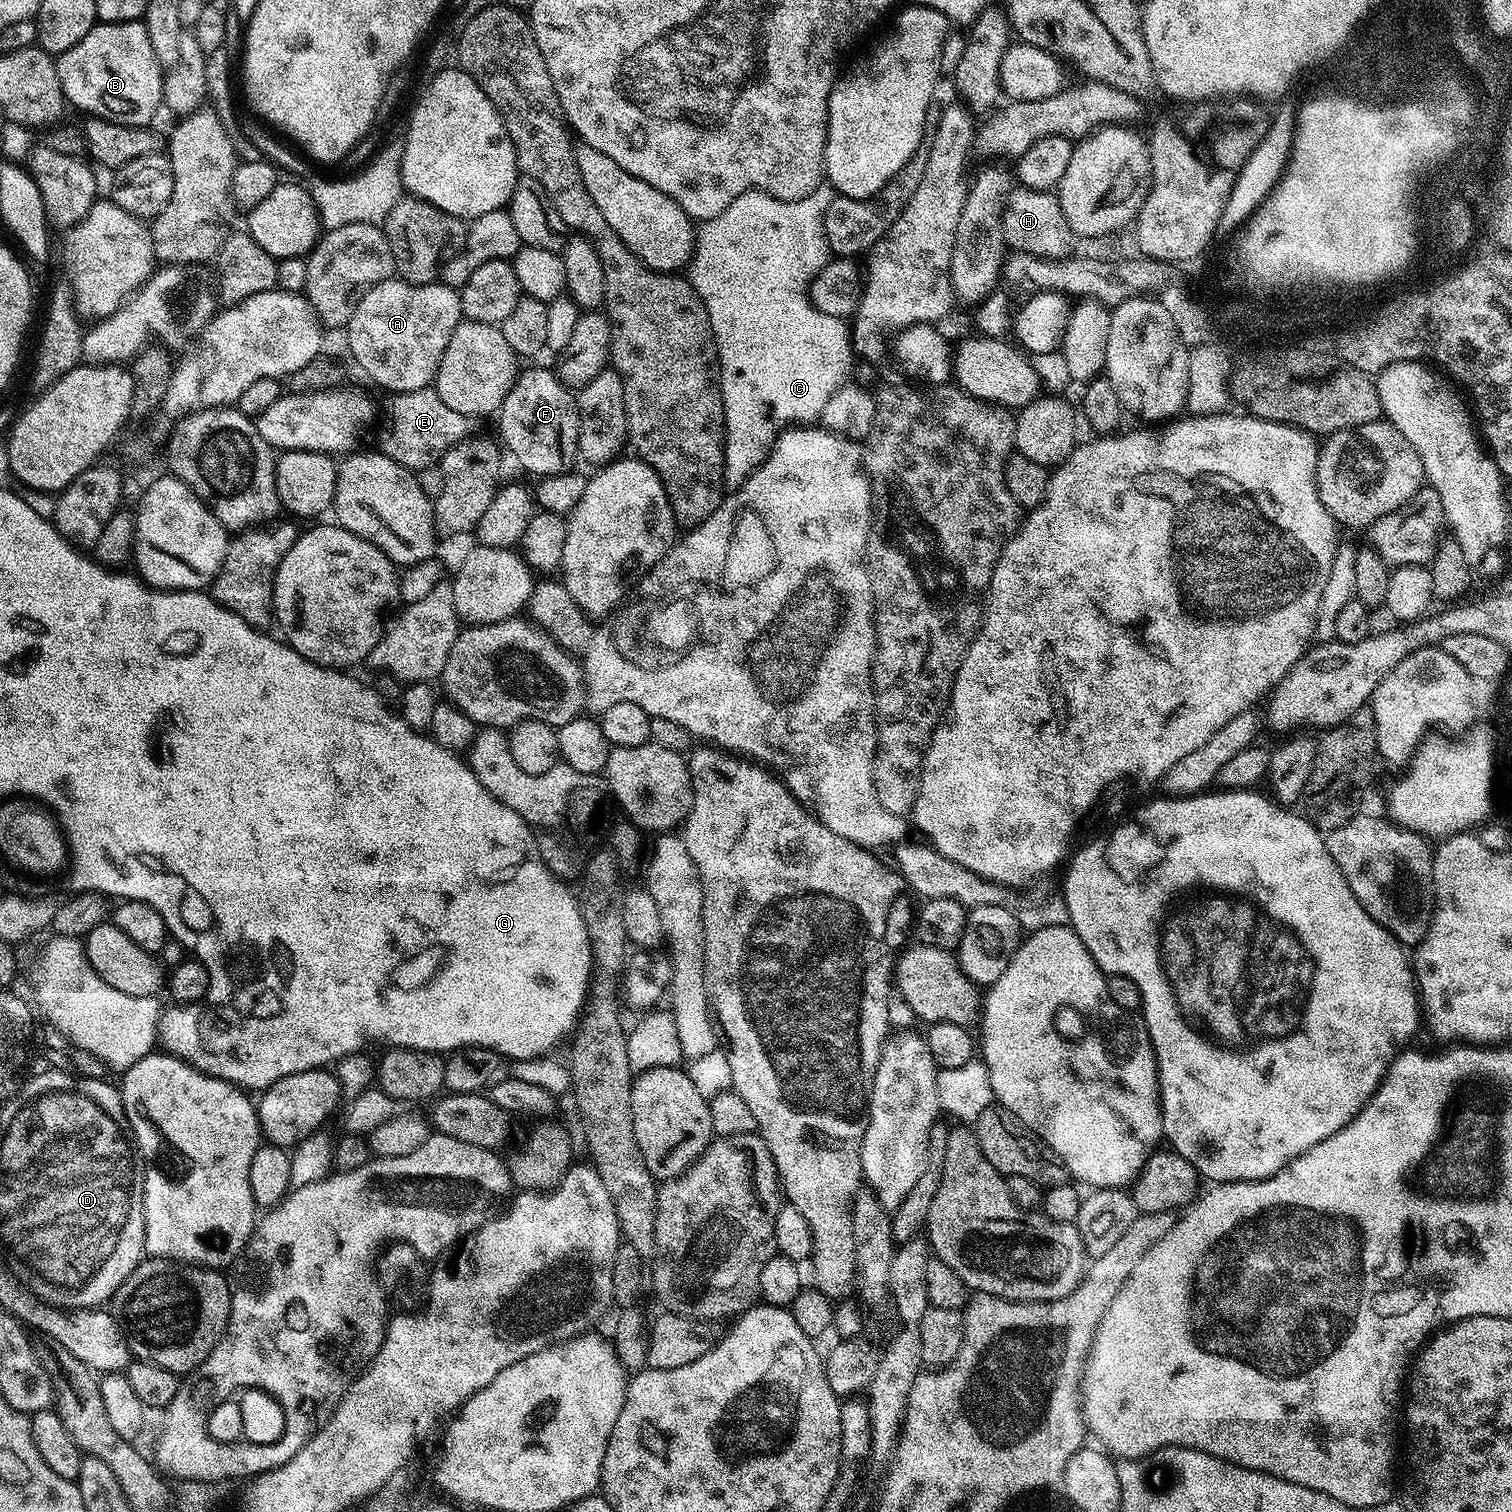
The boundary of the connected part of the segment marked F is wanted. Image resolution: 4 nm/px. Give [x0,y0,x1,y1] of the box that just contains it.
[498,367,579,478]

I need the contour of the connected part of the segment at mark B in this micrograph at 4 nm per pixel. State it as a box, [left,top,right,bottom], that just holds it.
[55,20,164,128]

